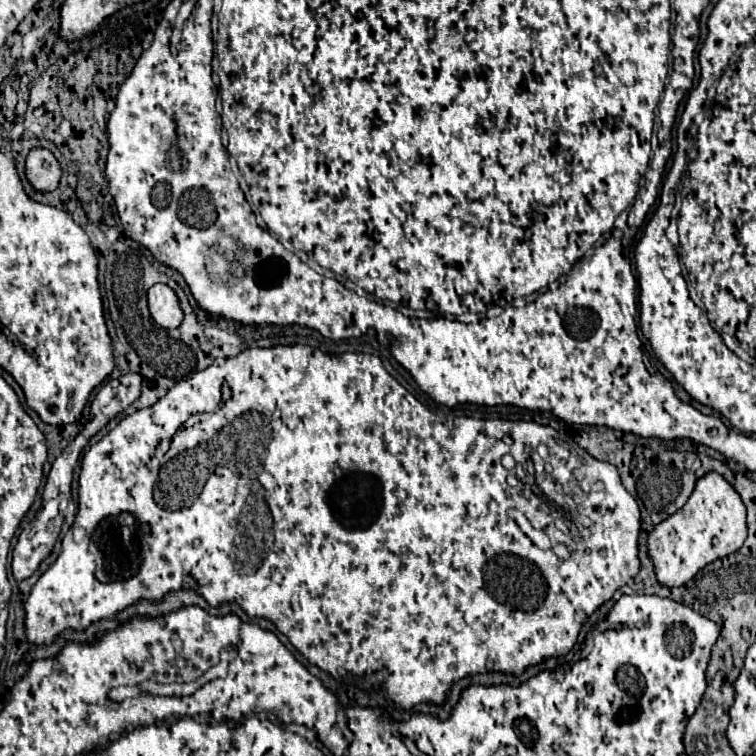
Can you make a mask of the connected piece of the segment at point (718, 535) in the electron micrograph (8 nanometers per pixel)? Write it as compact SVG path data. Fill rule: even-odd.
M710 471L696 481L696 487L684 507L648 533L648 555L652 559L658 583L672 589L682 587L708 563L738 551L744 539L746 507L742 505L742 499L734 487L718 473Z

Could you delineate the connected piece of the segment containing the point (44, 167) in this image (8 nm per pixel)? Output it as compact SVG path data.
M32 149L26 157L26 179L30 185L40 191L48 193L54 191L60 183L60 165L48 149Z

